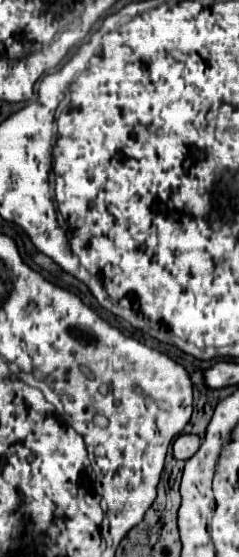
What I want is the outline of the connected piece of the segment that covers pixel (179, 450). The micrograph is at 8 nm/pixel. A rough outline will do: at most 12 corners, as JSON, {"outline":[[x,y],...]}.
{"outline":[[180,435],[174,441],[174,457],[188,459],[200,447],[198,435]]}

